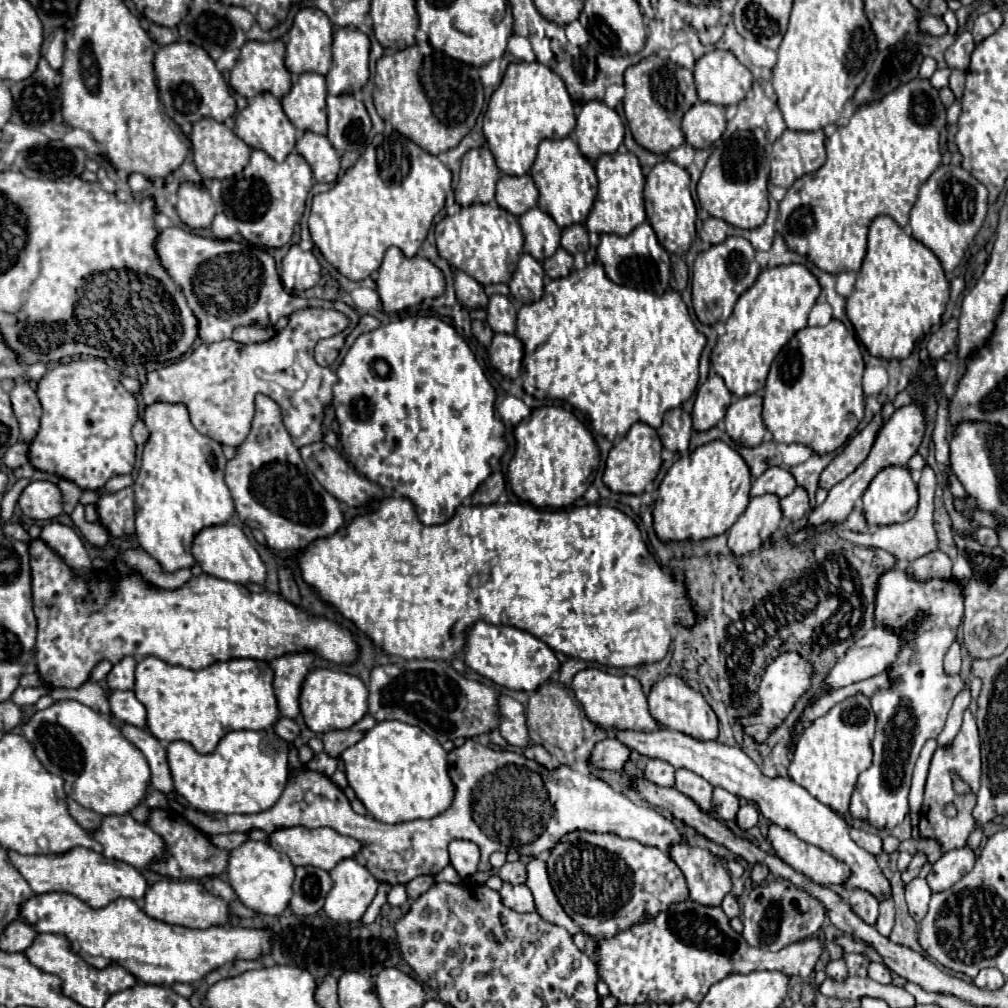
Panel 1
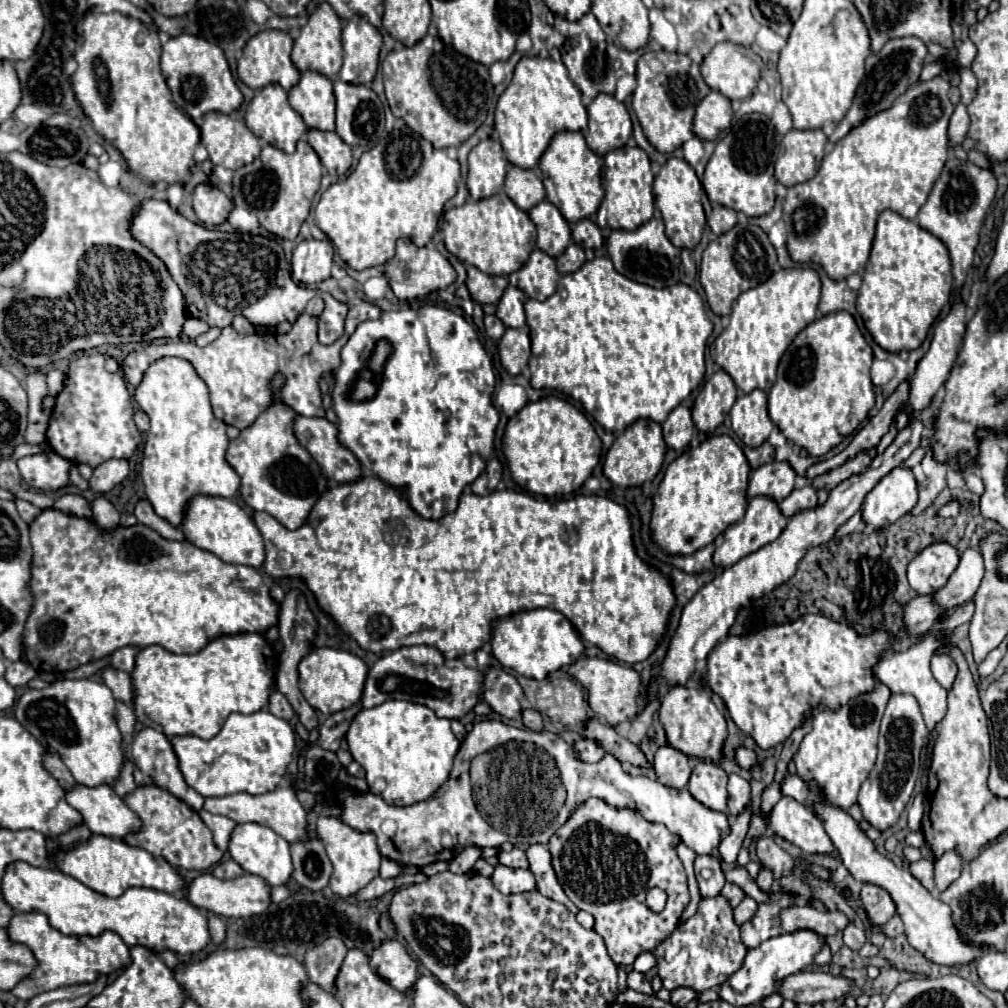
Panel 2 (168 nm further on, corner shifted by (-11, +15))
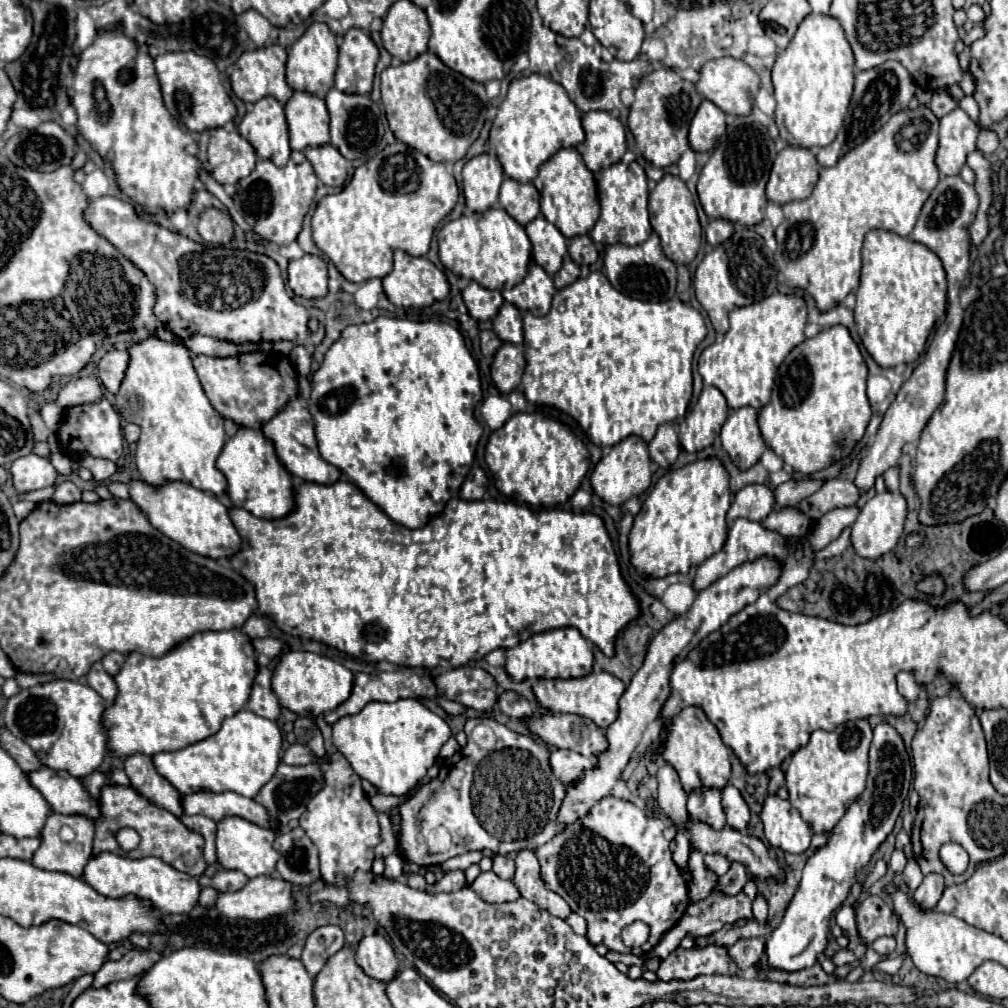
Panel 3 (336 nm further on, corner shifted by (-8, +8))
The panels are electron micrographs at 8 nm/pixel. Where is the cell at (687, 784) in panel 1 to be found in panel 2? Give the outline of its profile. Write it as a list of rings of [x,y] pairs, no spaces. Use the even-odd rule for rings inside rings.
[[[698,761],[692,769],[692,777],[688,783],[688,791],[694,799],[698,799],[702,805],[706,805],[712,811],[726,811],[726,783],[728,775],[722,767],[706,761]]]

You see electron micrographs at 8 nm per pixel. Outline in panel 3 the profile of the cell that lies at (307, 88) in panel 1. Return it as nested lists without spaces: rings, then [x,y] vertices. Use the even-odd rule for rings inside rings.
[[[297,90],[285,104],[291,150],[329,144],[329,112],[325,100]]]

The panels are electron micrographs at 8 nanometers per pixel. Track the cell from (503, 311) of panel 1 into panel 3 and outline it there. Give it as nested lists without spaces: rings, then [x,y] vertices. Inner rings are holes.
[[[505,302],[503,308],[499,308],[497,316],[493,318],[493,330],[503,342],[521,344],[523,342],[523,328],[521,328],[521,312],[515,304]]]

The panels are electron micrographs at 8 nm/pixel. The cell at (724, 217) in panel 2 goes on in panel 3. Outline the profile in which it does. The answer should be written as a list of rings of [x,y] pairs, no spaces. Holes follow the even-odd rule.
[[[715,218],[715,220],[709,220],[707,228],[705,228],[705,236],[707,236],[707,242],[711,246],[719,246],[723,240],[727,240],[729,236],[733,234],[733,222],[729,220],[721,220],[721,218]]]

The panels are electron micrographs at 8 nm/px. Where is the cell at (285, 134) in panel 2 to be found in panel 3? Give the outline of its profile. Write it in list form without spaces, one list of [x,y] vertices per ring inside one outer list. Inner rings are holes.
[[[265,96],[251,106],[251,112],[239,124],[239,132],[261,158],[279,166],[287,164],[291,154],[287,120],[283,106],[273,96]]]

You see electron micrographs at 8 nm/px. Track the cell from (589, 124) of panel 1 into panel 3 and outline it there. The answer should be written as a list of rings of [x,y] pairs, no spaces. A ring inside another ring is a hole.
[[[587,112],[583,114],[585,142],[581,146],[583,160],[591,172],[607,168],[621,160],[627,150],[625,126],[609,112]]]

